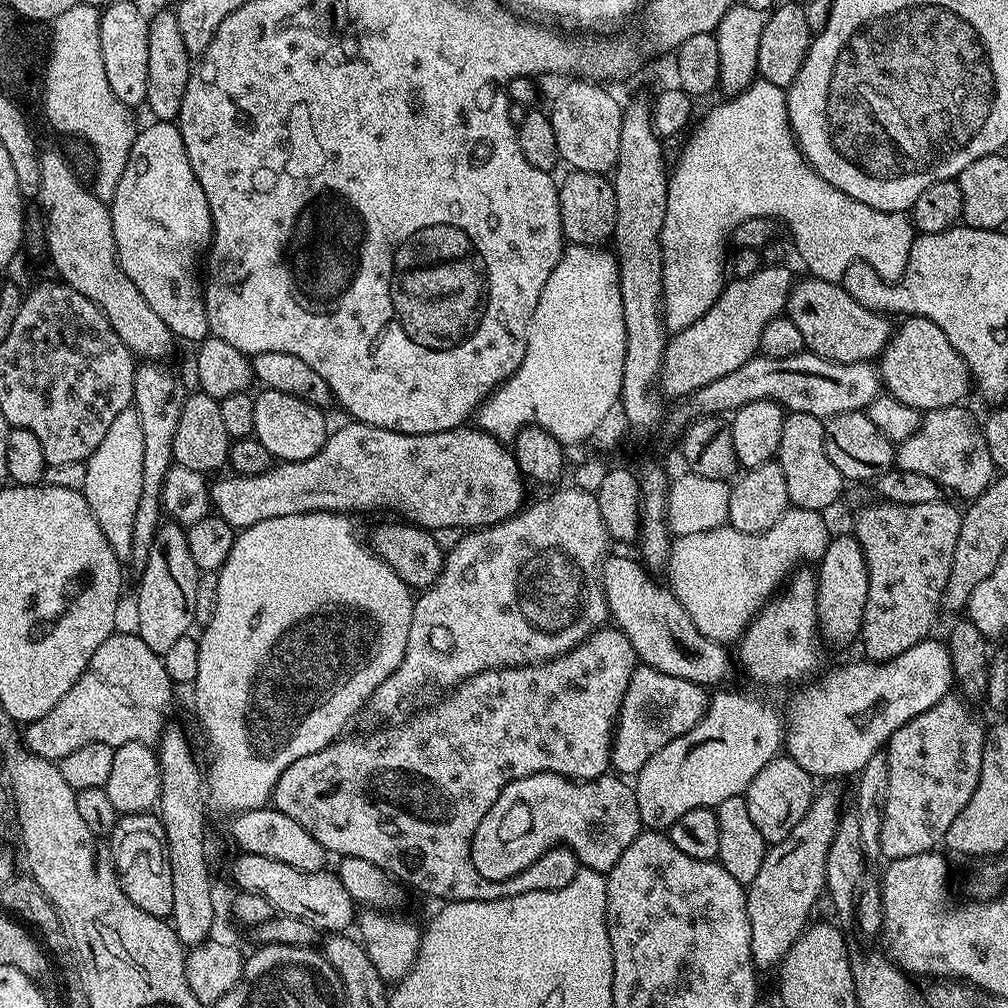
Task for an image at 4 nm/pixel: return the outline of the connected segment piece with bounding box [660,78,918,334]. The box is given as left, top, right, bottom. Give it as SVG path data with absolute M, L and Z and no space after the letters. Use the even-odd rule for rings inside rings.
M757 78L752 81L749 88L729 95L725 100L728 100L725 104L720 104L717 108L709 110L702 124L698 125L699 123L697 123L691 129L691 132L693 131L692 137L685 142L684 153L677 158L676 164L674 160L674 167L668 177L666 222L662 226L662 234L660 235L660 239L667 242L664 245L664 299L662 301L665 329L672 334L681 332L686 326L698 322L698 318L702 318L702 314L706 314L710 310L710 306L714 306L714 302L720 296L720 291L724 289L726 283L726 256L724 260L724 251L730 248L732 231L738 226L742 226L742 222L746 222L746 218L766 216L775 218L780 222L785 220L788 223L789 230L792 231L792 240L796 243L797 254L804 259L804 264L808 267L807 271L820 280L834 282L835 284L841 283L846 274L846 268L859 260L869 264L884 280L889 282L899 280L901 274L906 270L906 262L910 258L912 244L916 241L918 235L911 219L902 212L874 210L870 206L850 198L850 194L842 194L842 190L830 186L830 182L826 182L826 178L822 178L808 165L808 159L801 154L800 147L796 145L796 136L792 133L792 127L788 121L788 97L785 89L774 86L774 82L766 82Z

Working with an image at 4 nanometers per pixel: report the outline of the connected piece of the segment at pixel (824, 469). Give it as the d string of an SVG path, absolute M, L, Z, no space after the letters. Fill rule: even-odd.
M788 412L785 415L782 442L778 442L774 460L782 466L782 475L786 477L786 494L791 507L824 514L827 513L827 508L832 508L839 502L846 481L838 466L830 462L830 454L826 454L824 421L814 414Z

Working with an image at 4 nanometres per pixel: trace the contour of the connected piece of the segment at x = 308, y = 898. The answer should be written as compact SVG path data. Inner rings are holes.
M240 852L232 860L232 880L242 892L262 894L279 914L297 916L317 930L328 934L340 934L353 927L358 916L358 905L346 894L335 871L303 872L286 866L286 862L274 862L274 858L262 858L262 854Z

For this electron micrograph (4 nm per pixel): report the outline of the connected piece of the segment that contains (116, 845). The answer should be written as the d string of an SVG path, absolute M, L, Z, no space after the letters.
M139 812L117 819L110 837L112 861L116 863L116 876L122 890L138 910L161 918L171 917L174 910L174 886L170 878L166 830L159 815Z

